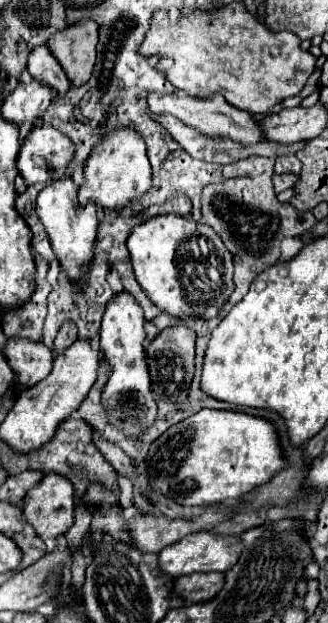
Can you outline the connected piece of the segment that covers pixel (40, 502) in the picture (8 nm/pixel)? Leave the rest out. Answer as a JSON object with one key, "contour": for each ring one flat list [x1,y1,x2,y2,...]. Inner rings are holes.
{"contour":[[53,472,45,474,37,488,27,492,23,516,43,542,57,540,73,526,73,496,75,490,71,482,65,476]]}

